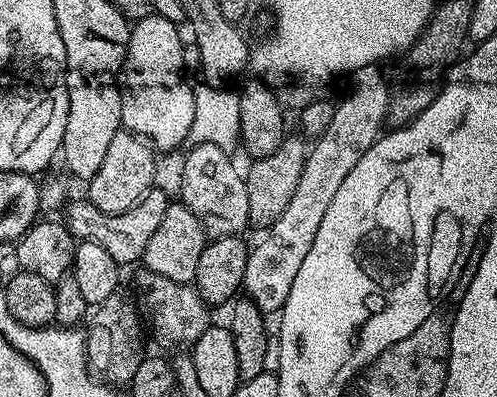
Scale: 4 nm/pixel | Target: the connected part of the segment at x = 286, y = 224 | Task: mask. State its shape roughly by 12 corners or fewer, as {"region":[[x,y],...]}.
{"region":[[380,66],[308,148],[287,209],[246,259],[244,294],[285,306],[343,177],[382,134]]}

